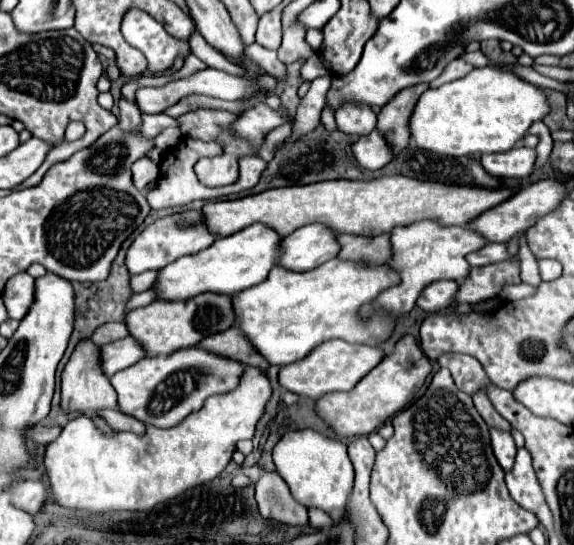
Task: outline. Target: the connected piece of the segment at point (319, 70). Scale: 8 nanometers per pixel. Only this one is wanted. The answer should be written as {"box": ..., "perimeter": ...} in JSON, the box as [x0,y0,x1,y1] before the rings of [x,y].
{"box":[301,55,331,81],"perimeter":[[[311,55],[303,67],[301,67],[301,79],[303,81],[313,81],[317,77],[323,77],[323,75],[331,75],[331,65],[323,59],[323,57],[315,57]]]}

